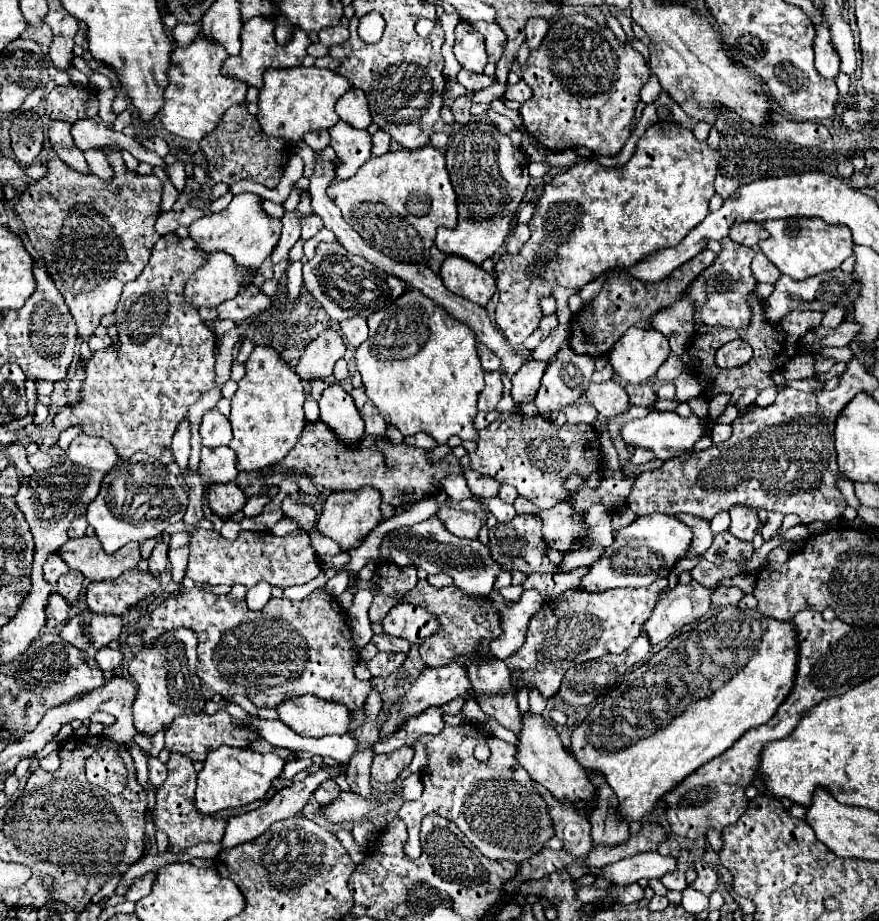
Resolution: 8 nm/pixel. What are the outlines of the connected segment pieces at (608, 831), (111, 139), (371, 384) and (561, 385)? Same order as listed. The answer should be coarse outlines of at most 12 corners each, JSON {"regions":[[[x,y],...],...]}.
{"regions":[[[588,772],[598,790],[590,814],[596,844],[622,844],[628,824],[618,814],[618,798],[600,772]],[[78,120],[72,136],[80,150],[128,150],[138,162],[160,166],[164,158],[134,138],[96,120]],[[414,288],[354,362],[384,422],[476,442],[476,336]],[[558,350],[534,400],[538,412],[574,404],[596,358]]]}

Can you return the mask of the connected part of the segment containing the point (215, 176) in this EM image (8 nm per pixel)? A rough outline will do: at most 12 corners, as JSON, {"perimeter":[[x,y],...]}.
{"perimeter":[[246,104],[200,142],[212,182],[280,182],[294,144],[266,136]]}

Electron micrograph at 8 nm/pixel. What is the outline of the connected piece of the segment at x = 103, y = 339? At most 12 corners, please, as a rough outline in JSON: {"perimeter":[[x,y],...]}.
{"perimeter":[[98,326],[88,346],[92,352],[112,344],[104,326]]}

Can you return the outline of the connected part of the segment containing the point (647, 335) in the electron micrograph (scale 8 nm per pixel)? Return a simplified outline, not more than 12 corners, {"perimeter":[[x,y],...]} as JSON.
{"perimeter":[[630,328],[610,350],[614,374],[642,384],[670,354],[658,330]]}

